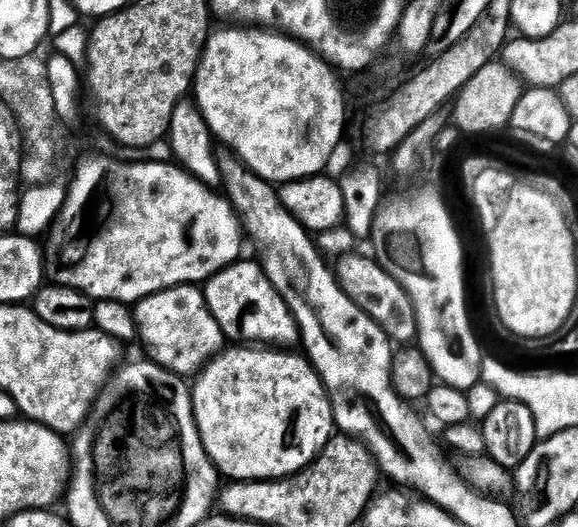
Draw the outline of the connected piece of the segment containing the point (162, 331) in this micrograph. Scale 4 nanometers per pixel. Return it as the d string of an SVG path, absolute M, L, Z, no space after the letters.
M197 285L173 286L142 298L133 307L137 335L146 345L149 357L165 370L179 376L194 376L223 349L220 324L212 316L205 293Z

